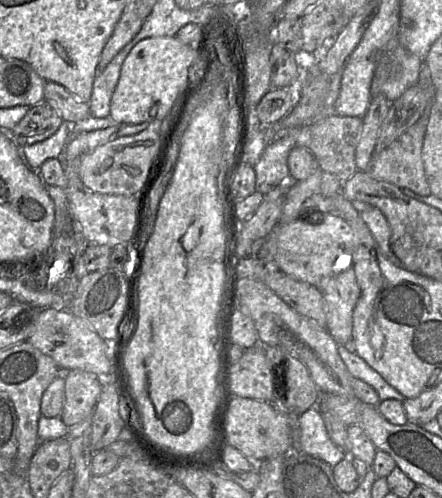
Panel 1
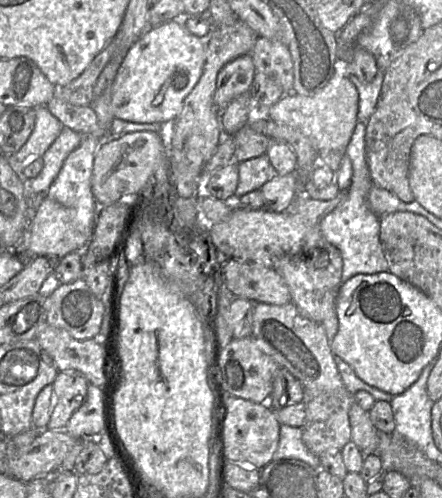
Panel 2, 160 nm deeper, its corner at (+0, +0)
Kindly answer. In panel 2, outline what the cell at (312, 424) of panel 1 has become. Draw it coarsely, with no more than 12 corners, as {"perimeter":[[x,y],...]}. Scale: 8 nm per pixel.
{"perimeter":[[281,425],[273,460],[297,459],[321,469],[301,427]]}

